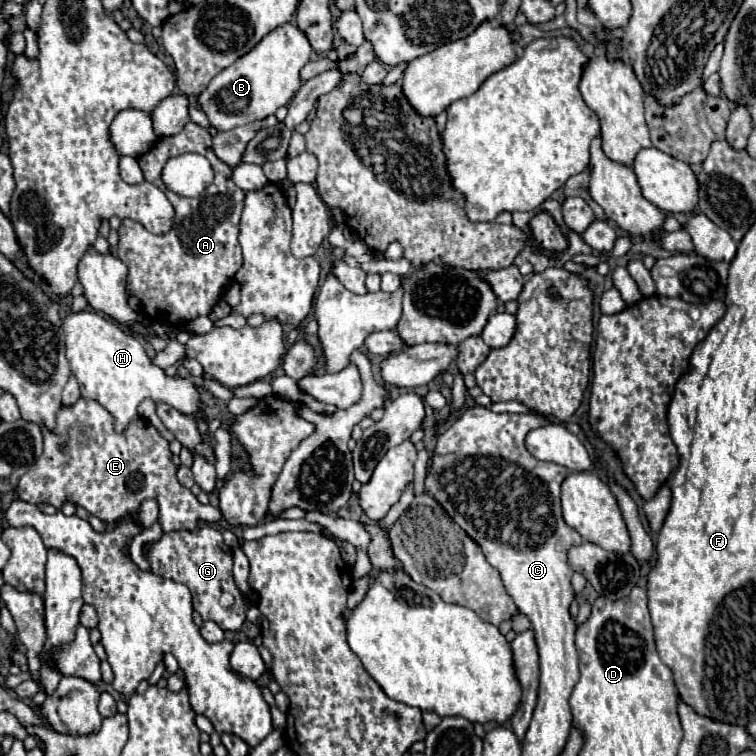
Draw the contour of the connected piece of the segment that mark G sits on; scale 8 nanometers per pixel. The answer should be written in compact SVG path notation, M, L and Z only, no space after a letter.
M203 526L197 532L177 530L161 536L159 542L153 542L149 546L151 552L147 554L147 560L151 564L153 574L185 584L191 590L193 608L201 614L203 620L213 620L223 630L231 632L237 632L243 626L247 612L247 596L237 588L233 580L233 554L231 548L223 542L219 530L211 526Z

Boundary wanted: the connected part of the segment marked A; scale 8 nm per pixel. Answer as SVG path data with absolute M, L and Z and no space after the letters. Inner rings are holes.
M189 122L179 134L173 136L159 136L157 142L153 144L153 148L149 152L145 152L143 156L139 156L139 164L145 172L145 180L155 184L157 188L161 188L165 192L165 196L169 198L169 202L175 208L175 226L167 232L167 234L151 234L147 232L139 222L135 220L123 220L119 232L119 248L117 248L117 256L125 262L125 266L129 268L129 276L127 276L127 288L131 292L135 292L141 298L143 310L147 312L147 316L155 322L161 324L185 324L197 316L207 316L215 304L225 296L227 288L233 284L235 274L239 272L241 264L243 264L243 256L241 256L241 246L237 242L239 236L239 216L243 210L243 200L245 200L245 192L239 190L239 186L233 182L231 174L233 168L227 166L225 162L221 162L213 150L211 150L211 136L207 130L199 128L197 124ZM185 152L195 152L205 156L213 170L215 170L215 180L211 186L205 188L205 192L199 198L183 198L179 194L173 194L171 190L167 190L167 186L161 182L161 168L163 162L175 154L185 154Z

